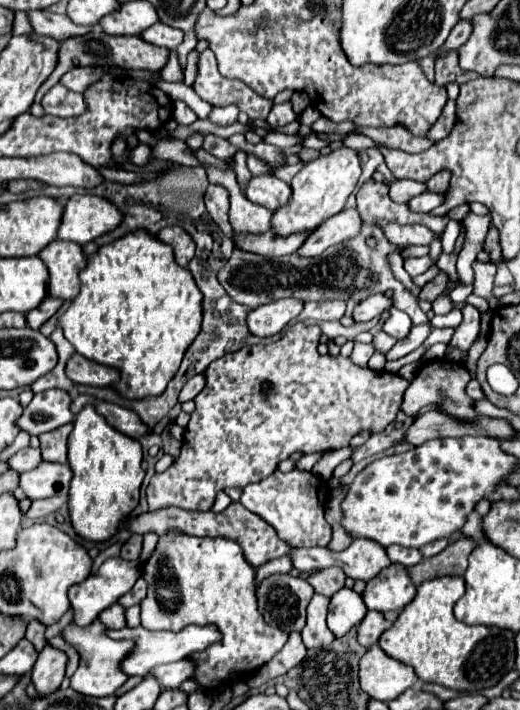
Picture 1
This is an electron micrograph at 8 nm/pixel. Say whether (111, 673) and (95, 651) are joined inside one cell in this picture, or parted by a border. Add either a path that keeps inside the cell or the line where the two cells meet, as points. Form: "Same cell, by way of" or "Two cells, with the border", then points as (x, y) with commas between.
Same cell, by way of (103, 668)

